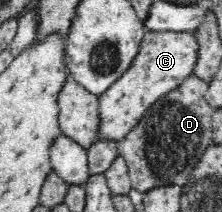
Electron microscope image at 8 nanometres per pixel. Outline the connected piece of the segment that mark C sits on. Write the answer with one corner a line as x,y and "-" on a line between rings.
147,31
131,67
103,95
99,95
101,127
97,133
98,141
121,142
153,103
183,85
193,74
198,51
199,42
193,31

